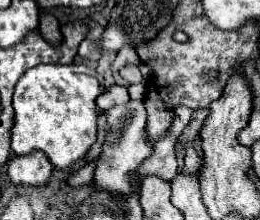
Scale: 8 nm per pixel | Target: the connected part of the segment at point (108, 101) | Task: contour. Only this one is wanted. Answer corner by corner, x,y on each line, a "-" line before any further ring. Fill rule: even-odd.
114,84
114,86
110,86
108,90
104,90
104,92
98,96
98,108
100,108
100,110
108,110
108,108
112,108
112,106
116,106
116,104
124,104
124,102
128,102
128,100
130,100
130,98
128,98
128,88

